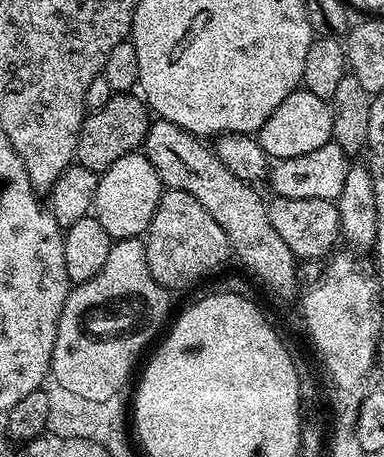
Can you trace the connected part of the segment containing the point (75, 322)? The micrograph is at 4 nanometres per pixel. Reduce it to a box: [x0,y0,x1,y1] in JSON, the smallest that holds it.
[51,238,169,402]

